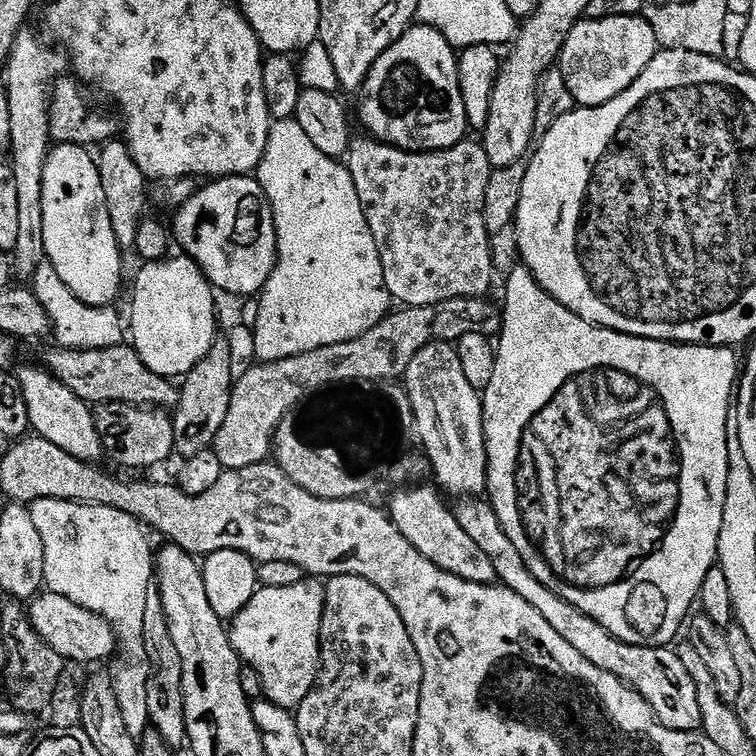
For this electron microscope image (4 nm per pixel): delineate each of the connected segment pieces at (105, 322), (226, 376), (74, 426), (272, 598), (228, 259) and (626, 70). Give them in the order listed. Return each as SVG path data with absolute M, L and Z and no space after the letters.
M47 262L36 265L31 277L30 287L32 292L42 302L46 314L52 323L51 335L56 336L55 343L62 348L109 348L125 343L126 324L120 321L120 316L115 307L91 308L86 302L82 302L58 278L58 270Z
M220 338L208 351L206 358L202 358L198 366L194 366L194 370L190 370L179 385L178 399L172 416L177 457L187 458L211 448L218 430L222 428L222 422L226 420L226 410L230 410L233 383L230 346L227 339Z
M43 366L19 369L18 375L26 398L26 410L30 414L30 428L35 435L46 438L46 442L54 442L58 450L66 450L66 454L74 454L79 460L96 462L99 456L105 455L93 409L78 398L74 390L62 386L62 382Z
M308 578L303 584L257 587L246 606L230 621L234 650L254 669L264 687L263 699L295 710L310 694L320 673L320 623L324 609L324 584Z
M255 175L221 176L197 187L185 204L175 209L176 221L170 228L174 240L181 244L183 255L189 256L204 272L204 277L212 283L213 289L232 296L252 296L263 292L266 282L276 265L276 227L272 217L272 207Z
M643 15L610 16L589 20L581 18L570 30L566 42L560 51L558 67L562 78L566 78L566 86L570 90L573 101L582 108L596 108L599 104L610 102L618 94L622 94L646 70L648 63L656 57L658 45L656 35Z

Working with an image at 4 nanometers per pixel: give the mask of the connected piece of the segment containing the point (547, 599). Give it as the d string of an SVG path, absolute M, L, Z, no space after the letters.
M464 496L457 504L454 504L454 511L458 518L458 526L466 530L466 534L490 558L494 565L494 574L497 581L503 587L514 590L518 598L526 598L582 658L594 662L602 670L614 674L623 682L634 689L645 702L652 707L654 714L670 730L679 732L695 732L700 728L702 722L702 710L698 710L698 690L694 690L694 682L690 674L686 674L686 666L676 657L675 651L671 647L661 646L658 648L643 648L637 644L624 644L618 638L614 638L594 618L582 614L570 602L558 598L554 590L542 586L534 574L526 568L526 562L522 562L522 554L514 550L514 542L510 542L510 537L506 535L506 530L502 530L502 522L498 522L498 514L492 509L491 503L480 496Z

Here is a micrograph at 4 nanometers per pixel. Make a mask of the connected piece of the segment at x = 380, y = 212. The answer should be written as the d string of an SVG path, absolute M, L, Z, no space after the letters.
M367 134L349 139L346 167L350 178L354 178L354 190L358 190L358 202L362 202L362 210L366 214L366 222L370 226L370 234L374 234L374 242L378 246L378 254L382 262L382 274L388 287L389 297L393 301L401 300L404 306L426 306L427 303L436 303L439 300L458 298L459 296L489 295L488 287L492 284L492 244L490 233L484 221L484 203L486 202L486 186L490 182L494 171L492 164L486 158L483 143L468 144L461 142L452 148L442 148L439 152L410 152L403 148L396 148L392 144L383 144Z

